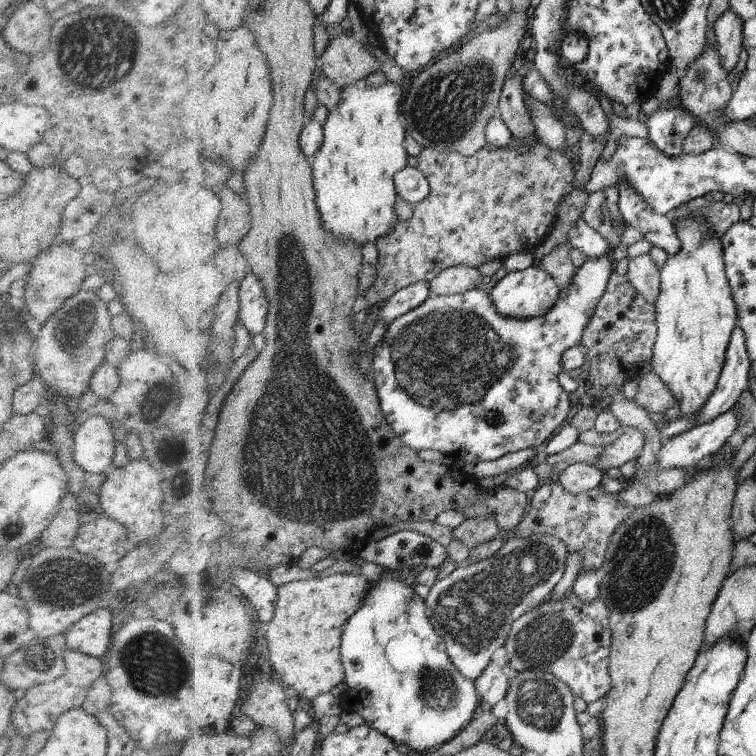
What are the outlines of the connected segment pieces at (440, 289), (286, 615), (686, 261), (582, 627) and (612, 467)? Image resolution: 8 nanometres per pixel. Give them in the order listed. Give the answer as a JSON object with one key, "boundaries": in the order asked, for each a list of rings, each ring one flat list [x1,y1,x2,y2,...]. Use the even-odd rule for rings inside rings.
{"boundaries":[[[458,265,445,269,431,281,434,296,462,294,478,289,483,276,477,268]],[[355,572,302,579,280,587,277,617,270,624,264,647,269,650,275,675,292,692,314,700,345,682,347,670,342,656,345,628,365,604,373,584,364,573]],[[686,217,674,222,681,242,678,254,668,256,661,268,661,292,655,302,657,335,653,344,652,370,662,379,676,399,675,414,694,417,712,396,724,370,724,352,736,327,735,300,725,273,724,248,716,239,703,217]],[[574,592,560,602,538,605,513,624,511,641,506,643,509,665,512,669,541,669,552,673,570,688,574,696,580,696,587,704,606,697,611,690,609,673,610,640,609,607,602,599,587,603]],[[625,427,623,435,607,446,595,467,602,472,615,473,625,462,638,457,643,446,644,433,636,427]]]}

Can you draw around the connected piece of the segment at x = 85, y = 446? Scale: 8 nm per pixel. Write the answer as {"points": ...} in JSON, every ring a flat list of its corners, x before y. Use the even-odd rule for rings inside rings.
{"points":[[92,413,73,433,74,445,71,459,87,475,106,473,115,455,116,440,110,420]]}

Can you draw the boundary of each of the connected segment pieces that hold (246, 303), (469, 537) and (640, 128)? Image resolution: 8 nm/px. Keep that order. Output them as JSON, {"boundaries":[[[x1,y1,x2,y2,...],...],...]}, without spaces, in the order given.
{"boundaries":[[[254,272,244,279,242,285,242,322,250,334,264,333,271,311,271,302,261,278]],[[492,516,489,519,466,519,453,529,453,538,463,542,469,552,479,544,491,541,499,533,496,521]],[[617,115,609,116,608,119,610,132,606,137,606,145,600,159,609,160,614,155,621,137,648,138,649,136,647,126,638,119,622,118]]]}

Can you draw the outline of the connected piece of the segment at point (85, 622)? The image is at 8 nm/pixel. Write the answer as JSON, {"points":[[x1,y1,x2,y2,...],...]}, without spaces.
{"points":[[111,604,109,607,92,611,73,624,65,642,67,648,101,660,108,654,111,645,114,610,115,607]]}

